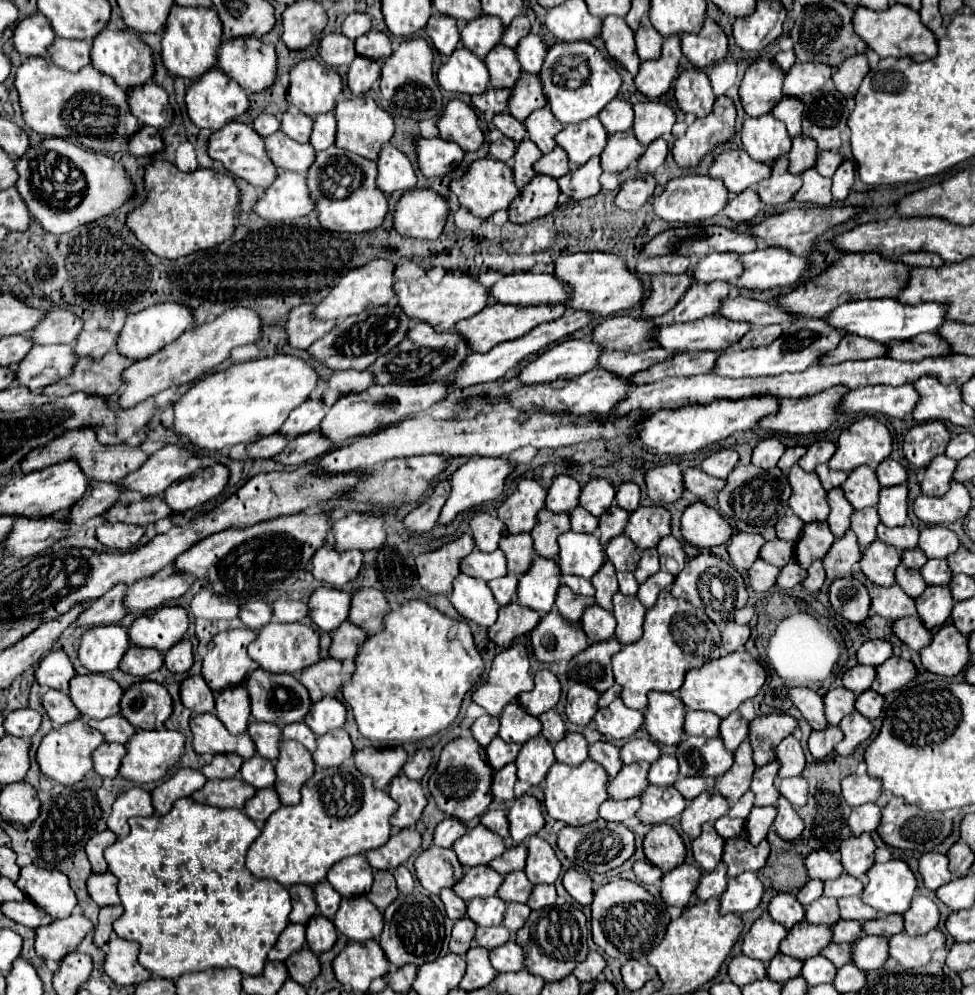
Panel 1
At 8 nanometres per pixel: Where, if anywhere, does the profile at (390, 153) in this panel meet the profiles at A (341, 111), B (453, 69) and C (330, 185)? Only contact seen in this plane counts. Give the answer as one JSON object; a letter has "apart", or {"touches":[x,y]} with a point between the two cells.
{"A":{"touches":[381,150]},"B":"apart","C":{"touches":[376,179]}}

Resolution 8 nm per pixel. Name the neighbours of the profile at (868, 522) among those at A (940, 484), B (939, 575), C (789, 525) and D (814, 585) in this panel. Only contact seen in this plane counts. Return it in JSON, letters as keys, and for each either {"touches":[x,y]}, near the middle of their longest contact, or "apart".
{"A":"apart","B":"apart","C":"apart","D":"apart"}

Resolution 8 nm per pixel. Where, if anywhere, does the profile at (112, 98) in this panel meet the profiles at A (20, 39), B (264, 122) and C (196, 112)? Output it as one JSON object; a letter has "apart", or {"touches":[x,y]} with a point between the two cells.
{"A":{"touches":[34,56]},"B":"apart","C":"apart"}

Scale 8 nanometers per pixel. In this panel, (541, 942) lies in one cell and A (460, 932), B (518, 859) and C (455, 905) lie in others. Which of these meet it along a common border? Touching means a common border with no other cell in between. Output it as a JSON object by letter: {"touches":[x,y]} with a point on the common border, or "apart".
{"A":"apart","B":"apart","C":"apart"}

